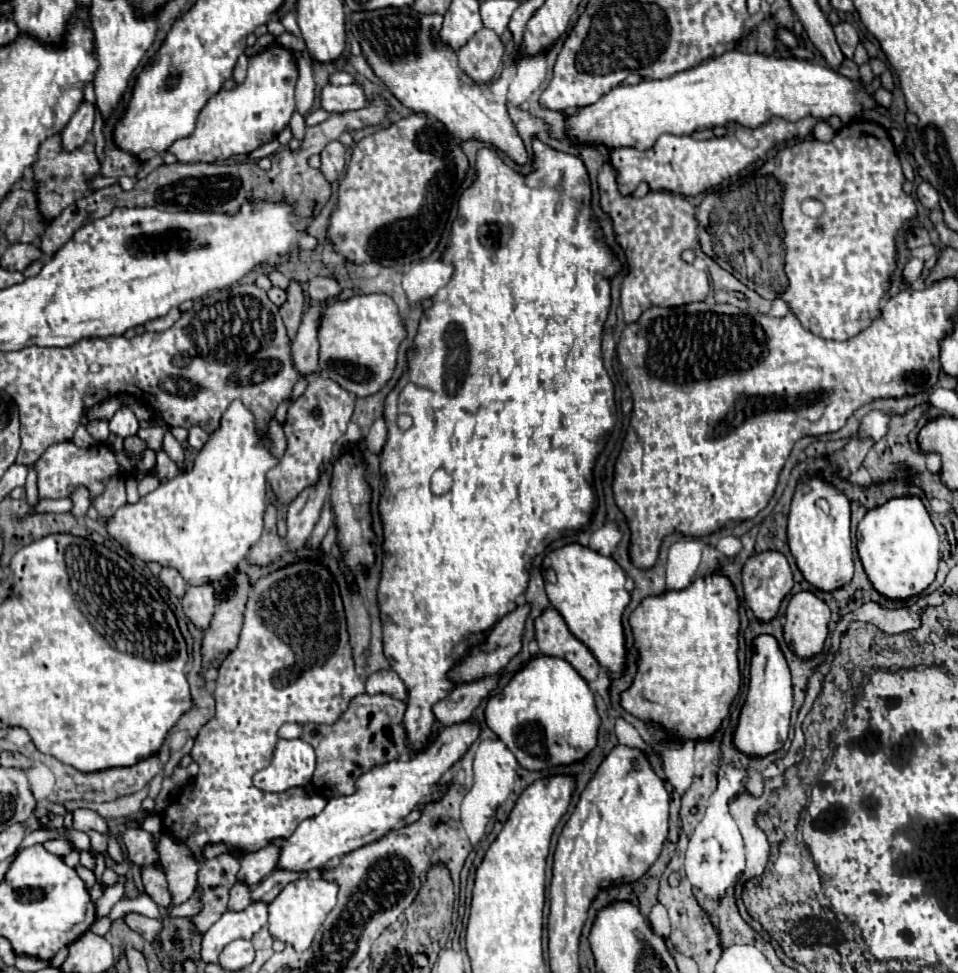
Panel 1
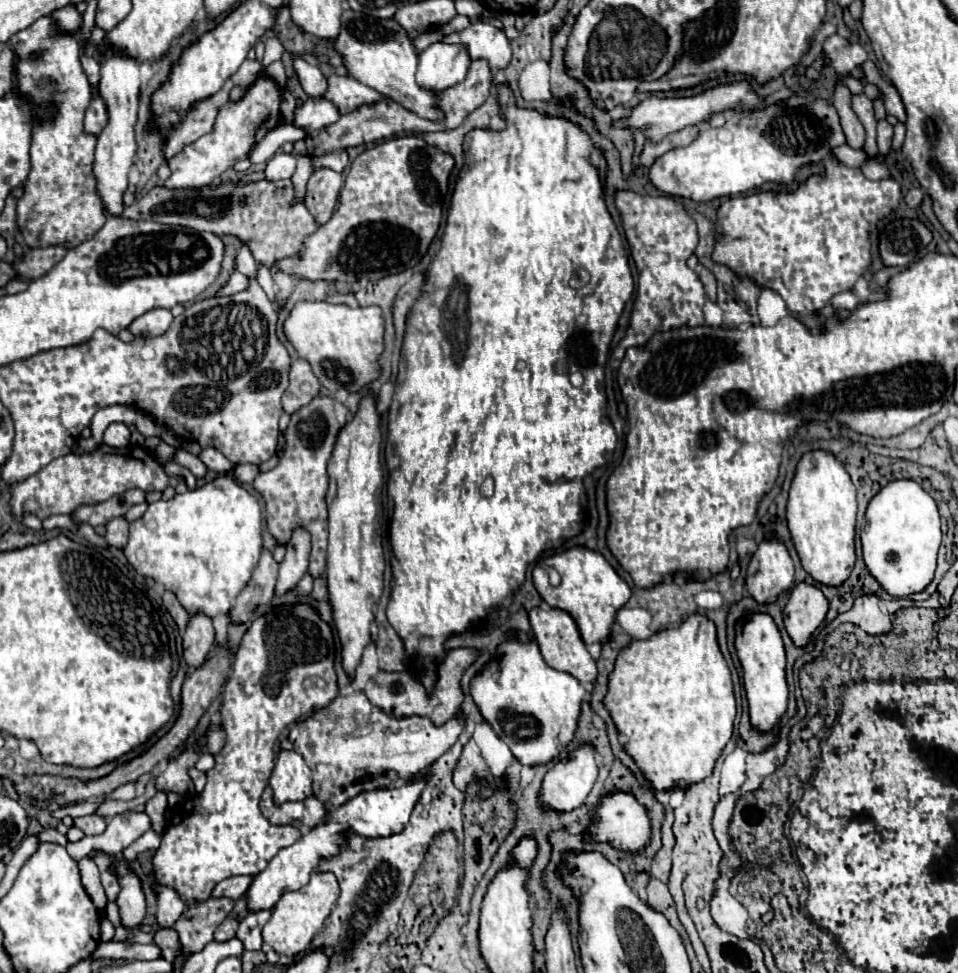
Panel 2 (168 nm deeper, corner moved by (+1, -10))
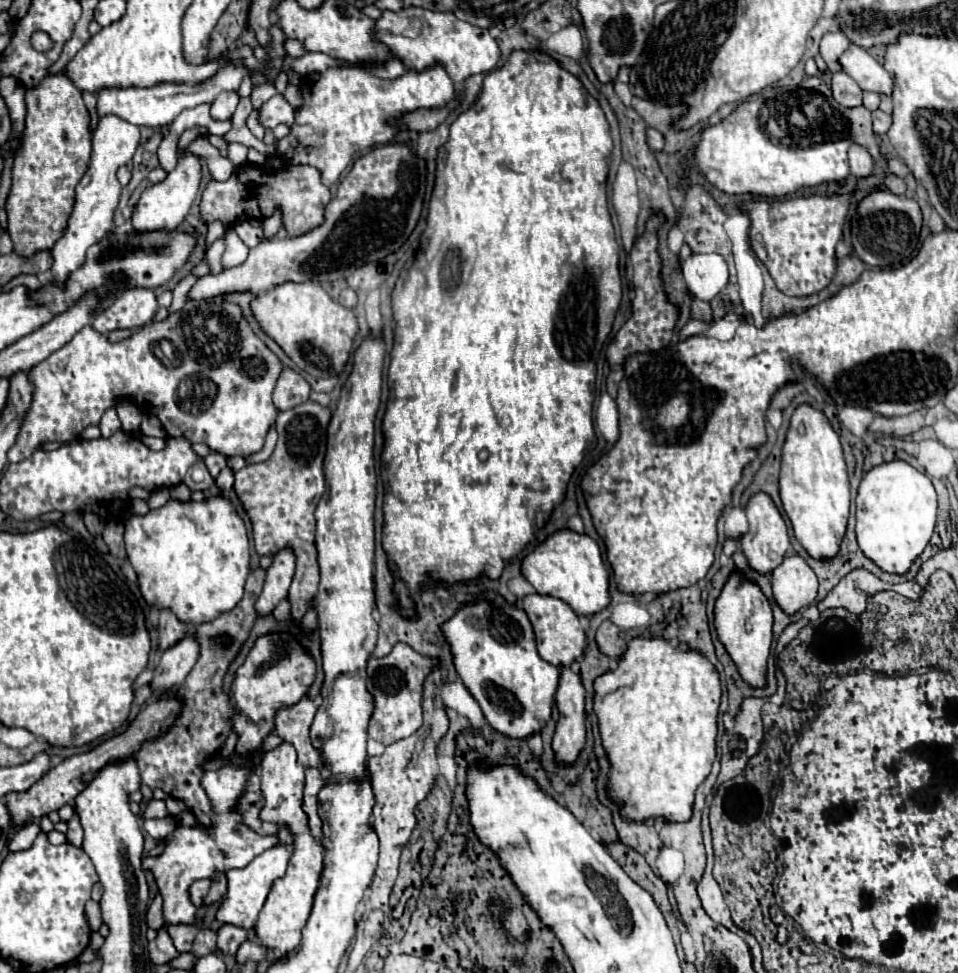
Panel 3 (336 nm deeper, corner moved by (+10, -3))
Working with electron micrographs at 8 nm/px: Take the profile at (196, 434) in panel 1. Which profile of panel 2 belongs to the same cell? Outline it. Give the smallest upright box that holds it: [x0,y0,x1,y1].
[199,448,233,474]

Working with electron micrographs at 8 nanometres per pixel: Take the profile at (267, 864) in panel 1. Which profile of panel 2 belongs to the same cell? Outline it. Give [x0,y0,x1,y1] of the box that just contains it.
[211,876,253,900]

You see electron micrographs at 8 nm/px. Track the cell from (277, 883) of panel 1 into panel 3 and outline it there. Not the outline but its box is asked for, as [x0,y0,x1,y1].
[218,925,256,955]

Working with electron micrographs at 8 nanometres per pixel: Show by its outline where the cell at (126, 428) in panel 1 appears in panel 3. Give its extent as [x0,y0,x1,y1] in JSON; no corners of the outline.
[98,407,122,437]

